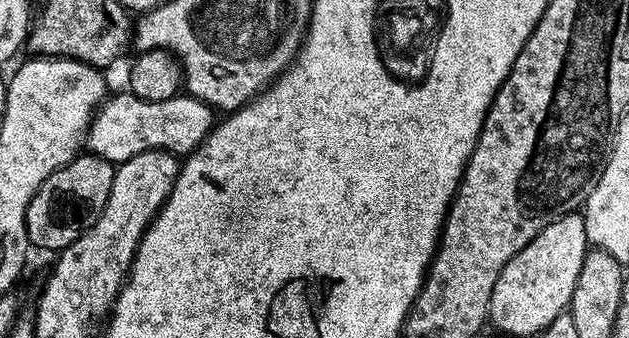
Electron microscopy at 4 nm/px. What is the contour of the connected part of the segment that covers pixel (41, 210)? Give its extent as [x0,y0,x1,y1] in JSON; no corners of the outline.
[25,154,114,254]

